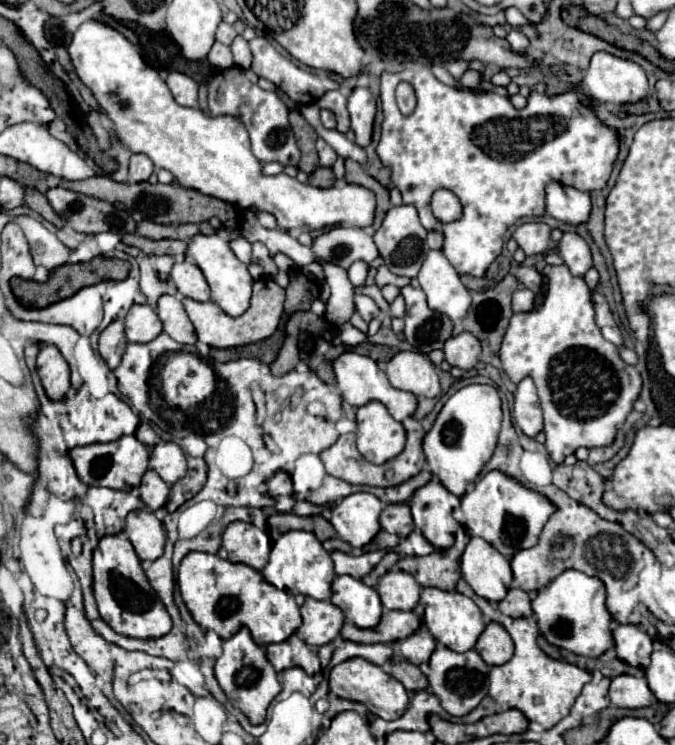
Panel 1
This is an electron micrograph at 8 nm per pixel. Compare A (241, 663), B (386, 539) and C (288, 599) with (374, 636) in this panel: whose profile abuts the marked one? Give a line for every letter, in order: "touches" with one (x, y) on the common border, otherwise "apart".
A: apart
B: apart
C: apart

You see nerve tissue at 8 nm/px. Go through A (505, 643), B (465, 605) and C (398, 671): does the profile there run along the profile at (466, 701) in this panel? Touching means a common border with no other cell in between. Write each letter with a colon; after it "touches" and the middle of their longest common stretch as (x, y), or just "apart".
A: touches (482, 657)
B: touches (453, 649)
C: touches (427, 679)

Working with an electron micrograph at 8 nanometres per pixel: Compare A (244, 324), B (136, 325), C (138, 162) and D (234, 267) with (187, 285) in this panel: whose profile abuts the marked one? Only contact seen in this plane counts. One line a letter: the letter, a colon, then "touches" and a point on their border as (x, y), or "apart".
A: touches (195, 299)
B: apart
C: apart
D: touches (202, 273)

